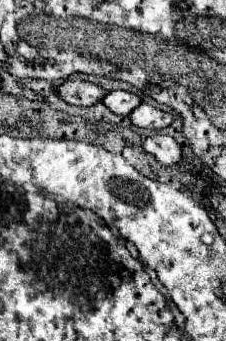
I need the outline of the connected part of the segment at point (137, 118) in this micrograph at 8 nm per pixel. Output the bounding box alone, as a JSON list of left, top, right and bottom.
[129,103,173,131]

